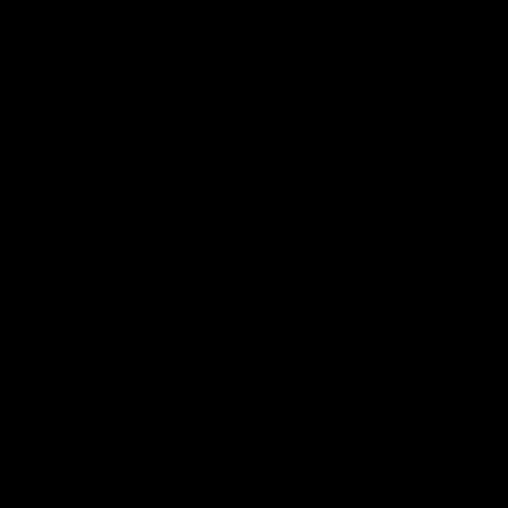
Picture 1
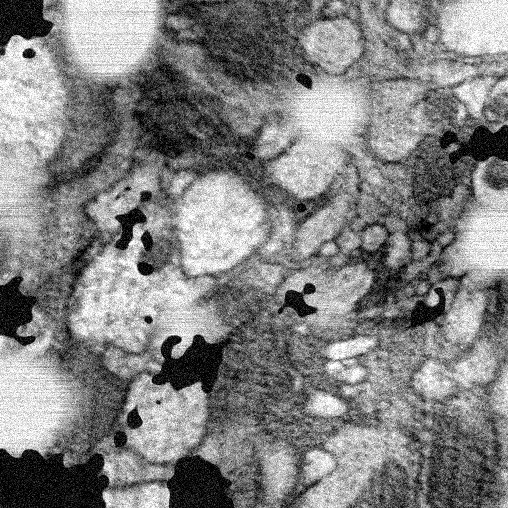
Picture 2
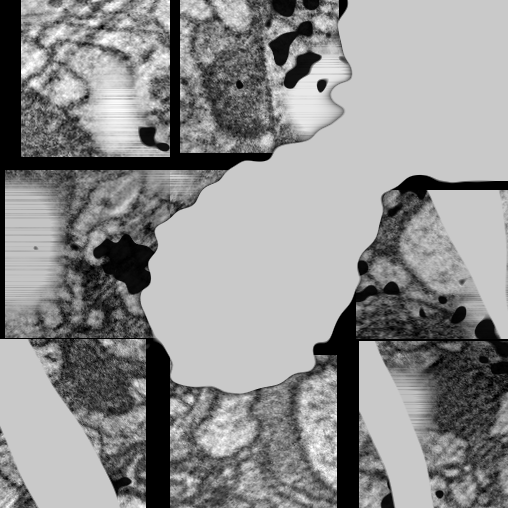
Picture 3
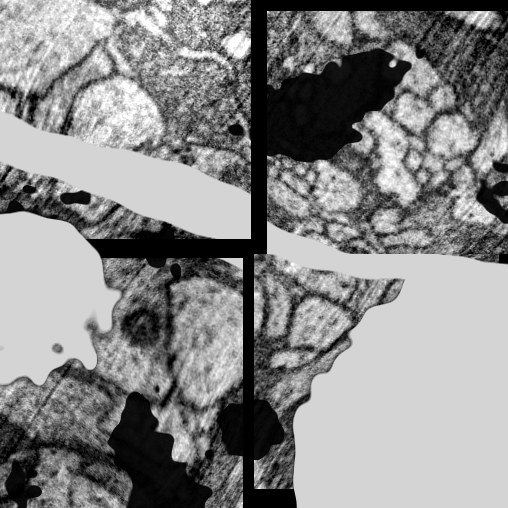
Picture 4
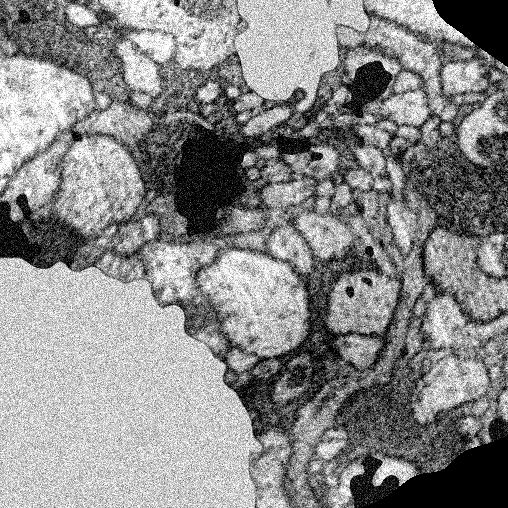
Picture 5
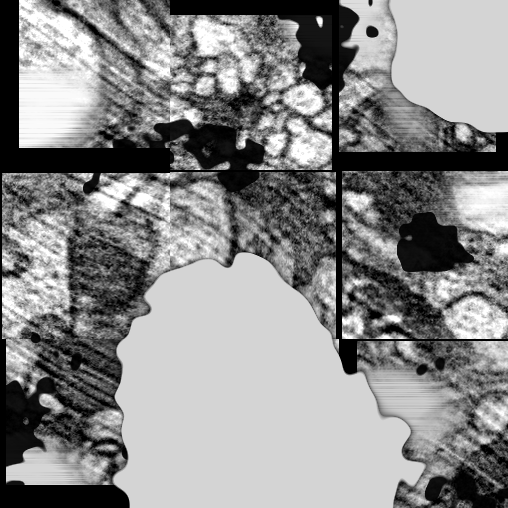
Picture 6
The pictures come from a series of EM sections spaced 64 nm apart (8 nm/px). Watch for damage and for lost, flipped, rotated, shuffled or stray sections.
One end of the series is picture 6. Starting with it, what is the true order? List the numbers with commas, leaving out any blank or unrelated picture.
6, 3, 5, 2, 4

